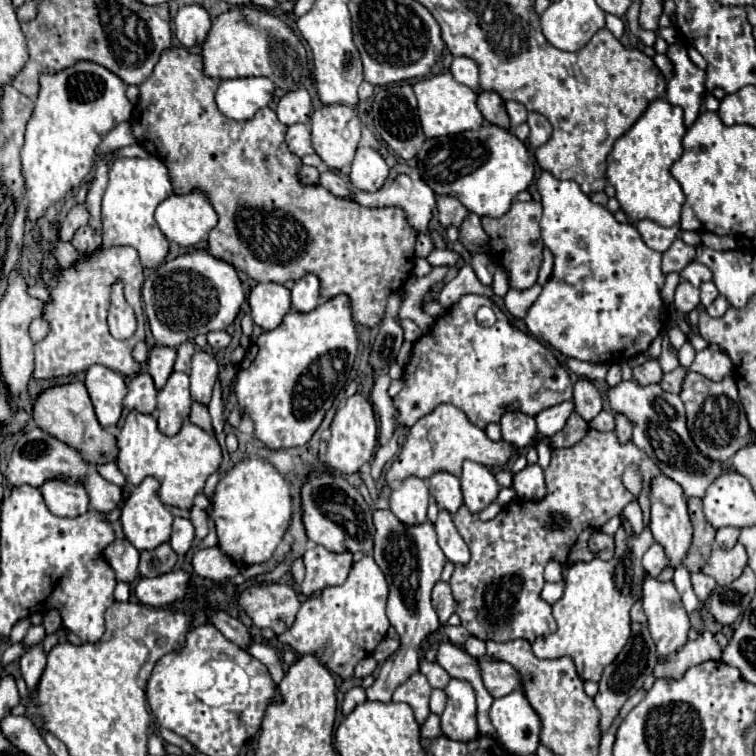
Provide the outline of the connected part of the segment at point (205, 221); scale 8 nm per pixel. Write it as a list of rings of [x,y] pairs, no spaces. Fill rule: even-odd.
[[[194,188],[186,194],[170,194],[156,208],[156,222],[170,242],[182,248],[196,246],[218,222],[208,196]]]

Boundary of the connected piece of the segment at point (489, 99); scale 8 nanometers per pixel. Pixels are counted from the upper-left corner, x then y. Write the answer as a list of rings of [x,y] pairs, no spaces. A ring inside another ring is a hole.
[[[480,90],[478,92],[478,108],[482,112],[482,116],[502,128],[510,128],[508,116],[506,116],[506,108],[504,108],[504,100],[492,92],[492,90]]]

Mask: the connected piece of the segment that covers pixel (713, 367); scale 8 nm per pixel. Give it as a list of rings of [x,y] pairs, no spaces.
[[[704,348],[704,350],[696,352],[696,358],[694,358],[690,370],[706,376],[708,380],[722,380],[722,378],[734,374],[734,366],[732,366],[730,358],[724,352],[712,350],[712,348]]]

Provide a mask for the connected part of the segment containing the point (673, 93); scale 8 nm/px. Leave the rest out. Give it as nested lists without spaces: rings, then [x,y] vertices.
[[[672,44],[668,56],[674,64],[674,76],[668,80],[666,100],[684,110],[684,126],[698,118],[702,108],[702,92],[706,90],[706,72],[692,64],[684,44]]]

